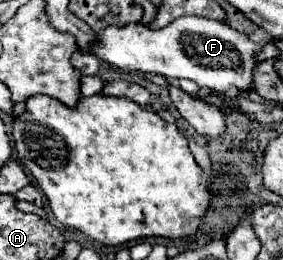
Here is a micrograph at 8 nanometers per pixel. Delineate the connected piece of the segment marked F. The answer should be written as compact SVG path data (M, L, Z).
M184 16L174 22L170 22L162 30L152 30L142 24L128 24L124 28L110 26L98 34L98 40L92 42L92 52L104 60L110 62L112 66L126 70L126 72L152 72L166 76L170 80L180 80L188 78L196 82L200 88L208 88L212 94L228 92L230 88L236 88L240 94L246 94L248 90L254 88L254 70L260 64L256 54L262 50L258 42L252 42L246 34L230 28L224 22L210 20L210 18L200 18L200 16Z

